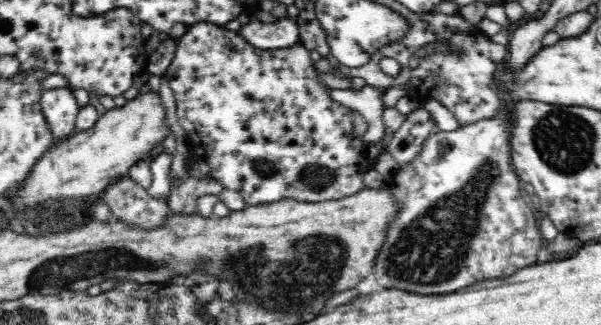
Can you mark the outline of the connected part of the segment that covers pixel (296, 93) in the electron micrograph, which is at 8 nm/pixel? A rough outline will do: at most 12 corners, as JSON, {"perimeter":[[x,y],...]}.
{"perimeter":[[206,20],[162,77],[245,205],[344,199],[367,143],[302,45]]}

